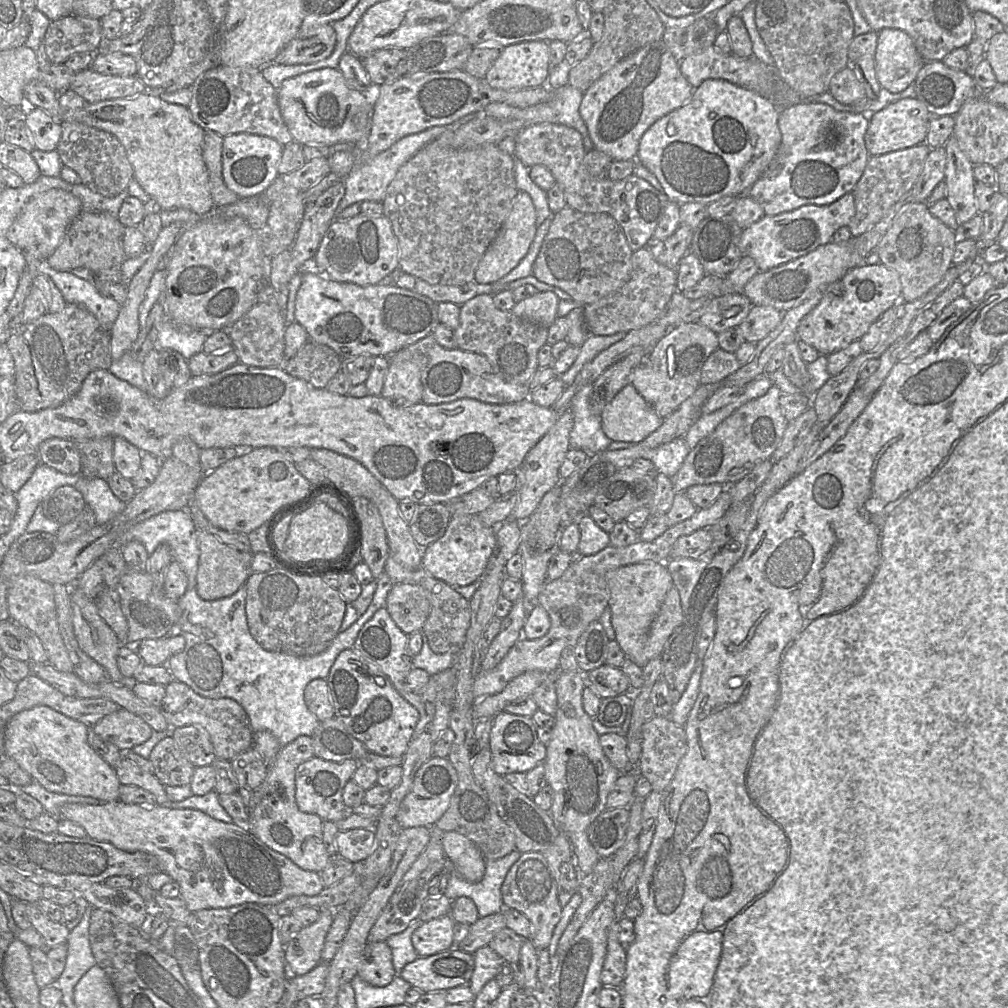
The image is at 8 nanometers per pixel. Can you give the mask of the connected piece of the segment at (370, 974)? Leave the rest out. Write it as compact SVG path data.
M386 941L367 942L361 956L357 975L372 986L388 985L396 976L392 951Z

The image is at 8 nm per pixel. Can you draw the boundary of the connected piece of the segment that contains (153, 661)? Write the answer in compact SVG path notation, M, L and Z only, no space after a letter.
M182 636L147 639L142 640L133 647L143 664L149 666L167 666L169 658L184 649L185 639Z

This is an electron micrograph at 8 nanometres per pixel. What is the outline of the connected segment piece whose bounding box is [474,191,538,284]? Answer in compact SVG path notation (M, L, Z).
M518 191L510 213L478 264L474 281L493 284L511 272L527 254L537 228L536 209L531 196Z

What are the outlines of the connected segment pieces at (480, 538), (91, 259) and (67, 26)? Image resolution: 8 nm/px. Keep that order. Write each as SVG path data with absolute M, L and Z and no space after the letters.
M477 514L452 515L445 534L423 548L422 567L451 587L464 587L481 578L495 545L495 528L484 525Z
M82 211L73 220L63 240L47 259L47 263L53 269L65 272L87 268L97 274L106 269L119 269L126 260L123 247L125 227L118 217L108 212Z
M79 15L51 21L44 36L46 53L53 64L64 64L76 53L96 53L102 44L100 19Z

